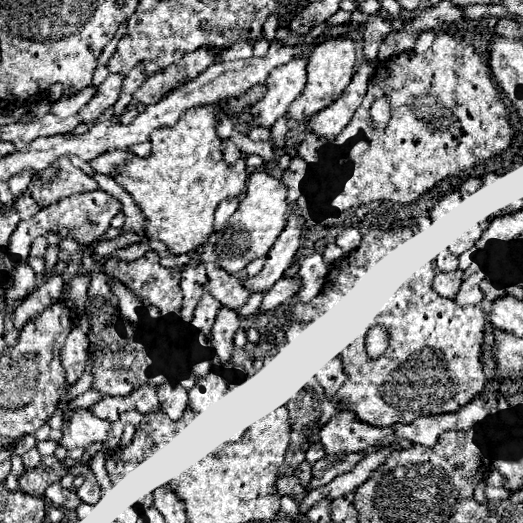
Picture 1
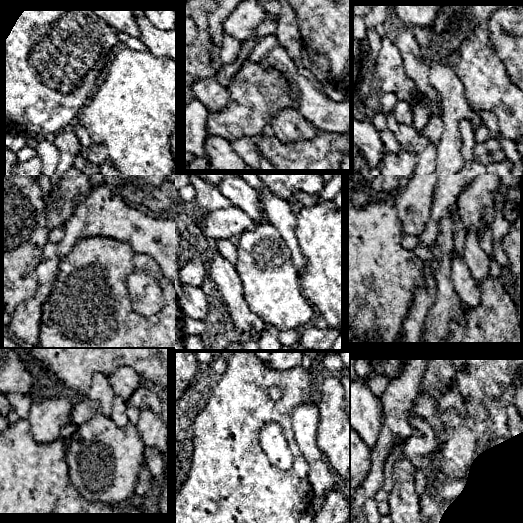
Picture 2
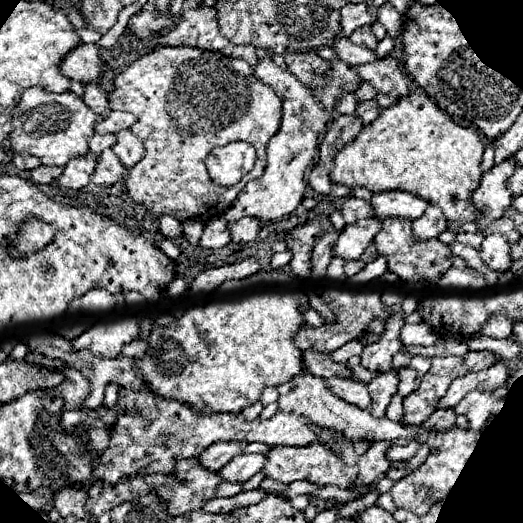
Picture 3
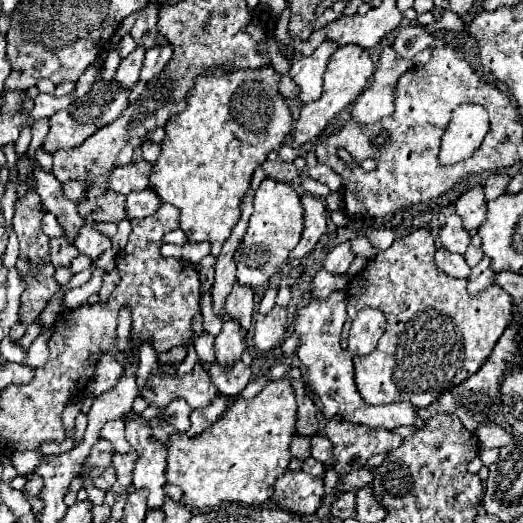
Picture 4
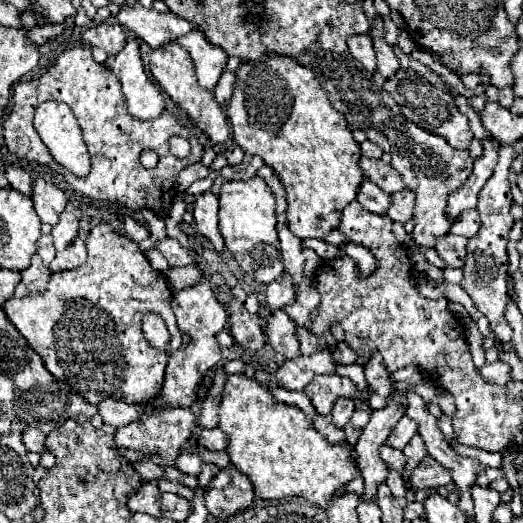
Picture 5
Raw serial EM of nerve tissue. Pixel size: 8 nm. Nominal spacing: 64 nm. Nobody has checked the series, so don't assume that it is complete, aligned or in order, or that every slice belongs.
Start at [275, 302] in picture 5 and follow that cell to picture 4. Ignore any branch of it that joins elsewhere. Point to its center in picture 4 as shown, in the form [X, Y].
[239, 306]

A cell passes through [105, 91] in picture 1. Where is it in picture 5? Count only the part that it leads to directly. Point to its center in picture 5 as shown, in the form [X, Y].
[388, 66]

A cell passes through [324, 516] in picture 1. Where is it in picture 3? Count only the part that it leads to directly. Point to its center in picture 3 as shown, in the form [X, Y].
[351, 54]

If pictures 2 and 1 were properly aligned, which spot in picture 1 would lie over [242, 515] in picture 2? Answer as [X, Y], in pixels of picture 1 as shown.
[452, 97]

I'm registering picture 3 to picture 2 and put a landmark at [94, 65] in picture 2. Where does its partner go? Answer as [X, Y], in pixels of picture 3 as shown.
[470, 106]

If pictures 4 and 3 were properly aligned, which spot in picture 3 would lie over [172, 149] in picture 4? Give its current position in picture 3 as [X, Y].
[251, 384]

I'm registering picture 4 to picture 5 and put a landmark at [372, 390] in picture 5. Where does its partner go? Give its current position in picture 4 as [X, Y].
[150, 390]

